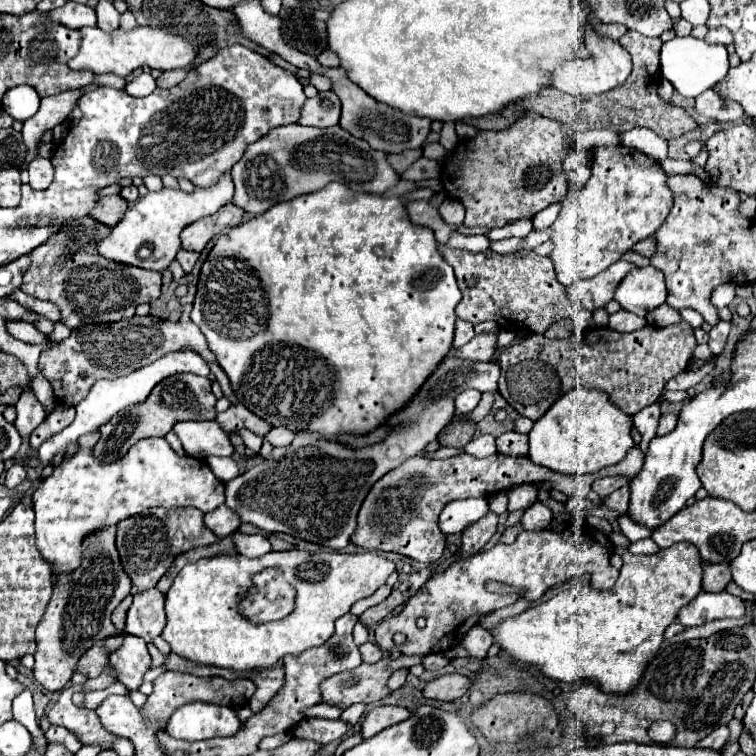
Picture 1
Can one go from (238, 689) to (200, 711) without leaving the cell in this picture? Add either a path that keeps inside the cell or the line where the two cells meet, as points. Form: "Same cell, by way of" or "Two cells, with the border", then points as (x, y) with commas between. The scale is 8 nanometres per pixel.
Two cells, with the border (167, 722), (172, 717), (176, 708), (182, 707), (191, 701), (206, 701), (210, 704), (229, 706), (235, 709)

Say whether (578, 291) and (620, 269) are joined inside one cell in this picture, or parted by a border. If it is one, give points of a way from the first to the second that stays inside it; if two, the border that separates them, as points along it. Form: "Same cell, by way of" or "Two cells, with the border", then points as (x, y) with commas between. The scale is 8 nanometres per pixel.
Same cell, by way of (599, 280)

